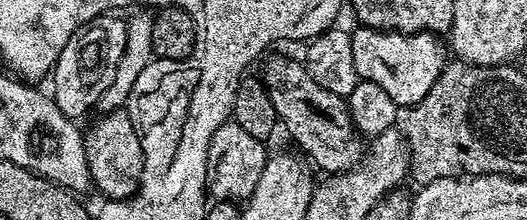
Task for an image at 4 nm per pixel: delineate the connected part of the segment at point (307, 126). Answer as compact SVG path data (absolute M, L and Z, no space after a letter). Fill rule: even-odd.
M275 55L264 65L261 78L273 101L275 118L282 130L284 127L291 134L292 141L300 147L298 150L312 164L315 162L323 173L351 171L364 162L365 143L362 143L362 138L357 137L348 100L319 85L300 60L298 63L295 59Z

